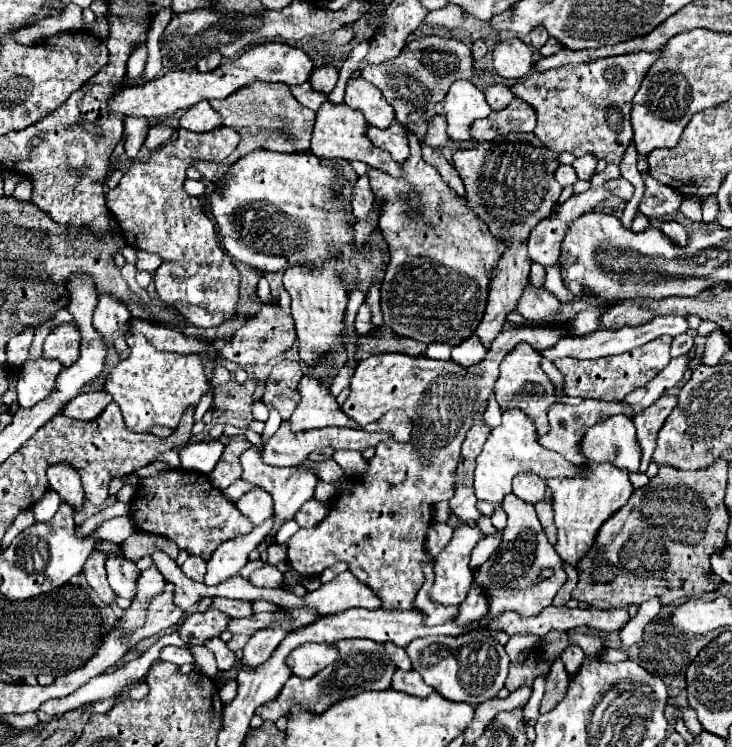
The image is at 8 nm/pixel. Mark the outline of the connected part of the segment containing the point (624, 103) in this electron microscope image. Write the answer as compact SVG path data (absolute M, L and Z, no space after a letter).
M635 52L635 54L599 58L595 62L585 62L585 64L565 64L555 70L533 72L525 76L523 80L511 86L511 92L535 110L537 114L535 136L551 152L571 152L573 156L593 154L597 160L619 164L633 140L633 128L629 122L631 100L639 90L647 70L655 64L655 58L659 58L659 52Z

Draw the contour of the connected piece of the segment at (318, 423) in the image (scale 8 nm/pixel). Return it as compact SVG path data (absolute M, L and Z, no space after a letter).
M305 374L301 378L299 394L301 400L289 418L295 434L323 426L353 426L317 374Z

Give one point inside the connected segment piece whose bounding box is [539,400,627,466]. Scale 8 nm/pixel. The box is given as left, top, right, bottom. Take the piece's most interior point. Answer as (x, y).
(569, 423)

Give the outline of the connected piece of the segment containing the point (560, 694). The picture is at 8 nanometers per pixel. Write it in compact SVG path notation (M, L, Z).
M555 660L553 666L551 666L551 672L549 672L547 682L545 682L545 696L541 700L539 714L553 710L565 698L565 692L567 692L567 686L569 686L569 676L567 676L567 672L563 670L561 664L563 664L561 660Z

